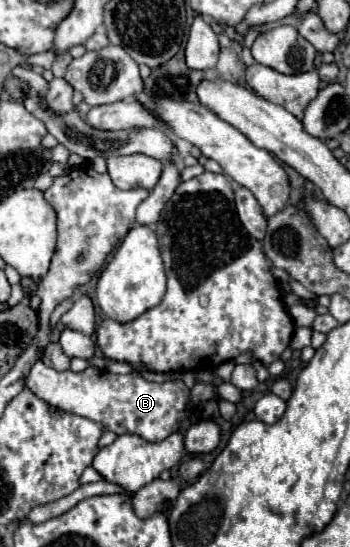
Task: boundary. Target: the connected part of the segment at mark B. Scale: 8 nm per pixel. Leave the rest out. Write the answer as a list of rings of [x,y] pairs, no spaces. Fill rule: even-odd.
[[[37,360],[27,376],[27,388],[51,406],[95,420],[105,430],[111,430],[117,436],[131,432],[143,436],[149,442],[157,442],[167,438],[177,428],[189,428],[195,422],[195,416],[185,414],[189,390],[181,380],[157,384],[131,374],[111,374],[95,366],[89,366],[79,374],[71,370],[55,372],[53,368],[47,368],[41,360]]]

